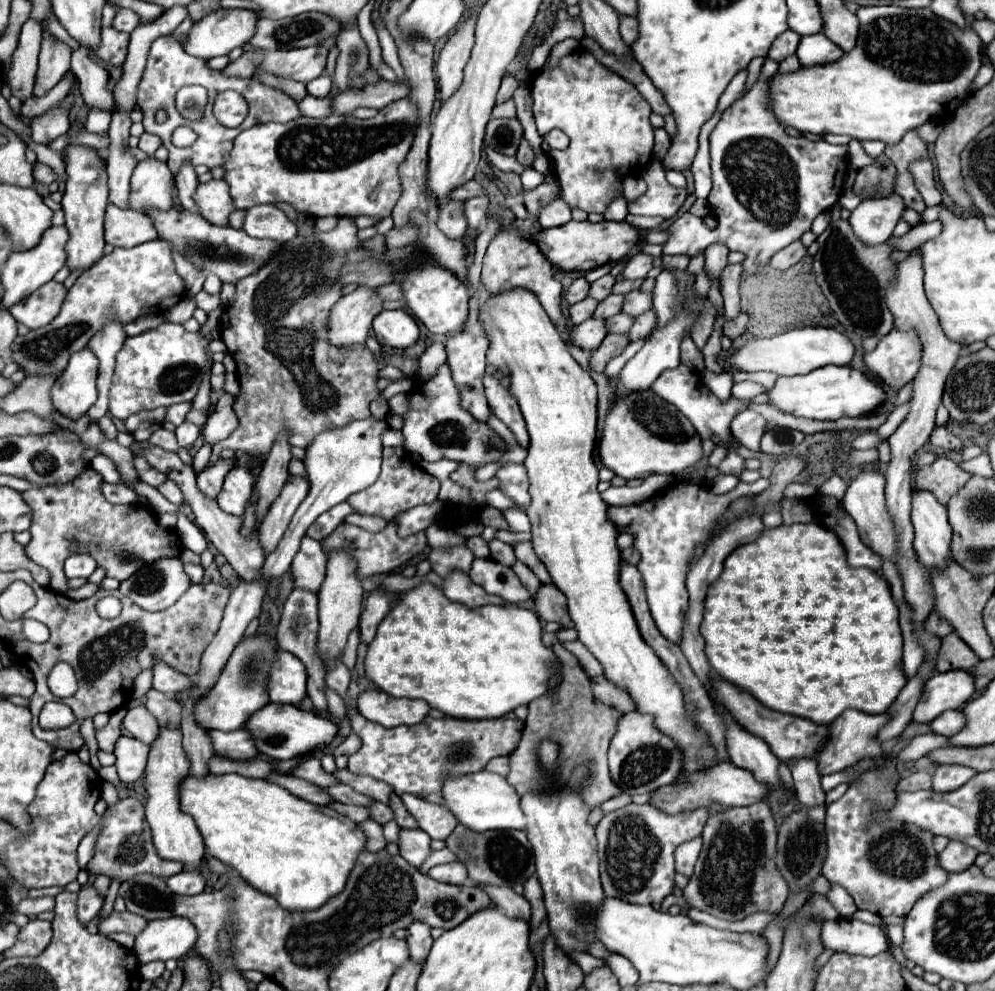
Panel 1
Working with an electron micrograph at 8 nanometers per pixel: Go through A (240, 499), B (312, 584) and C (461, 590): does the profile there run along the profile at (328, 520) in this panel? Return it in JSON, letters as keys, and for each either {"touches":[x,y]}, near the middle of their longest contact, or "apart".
{"A":"apart","B":{"touches":[313,537]},"C":"apart"}

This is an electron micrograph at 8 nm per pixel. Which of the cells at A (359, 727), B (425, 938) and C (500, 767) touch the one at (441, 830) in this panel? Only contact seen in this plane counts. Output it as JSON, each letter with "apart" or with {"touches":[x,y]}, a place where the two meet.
{"A":{"touches":[421,797]},"B":"apart","C":"apart"}

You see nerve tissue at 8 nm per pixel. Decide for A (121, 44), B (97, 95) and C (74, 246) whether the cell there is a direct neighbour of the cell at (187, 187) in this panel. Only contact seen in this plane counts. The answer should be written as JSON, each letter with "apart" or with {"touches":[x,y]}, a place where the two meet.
{"A":"apart","B":"apart","C":"apart"}

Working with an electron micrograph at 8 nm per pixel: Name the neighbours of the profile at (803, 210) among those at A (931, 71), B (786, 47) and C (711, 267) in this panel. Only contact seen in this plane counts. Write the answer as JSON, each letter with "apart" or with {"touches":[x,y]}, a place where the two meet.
{"A":{"touches":[770,101]},"B":{"touches":[773,59]},"C":{"touches":[718,242]}}

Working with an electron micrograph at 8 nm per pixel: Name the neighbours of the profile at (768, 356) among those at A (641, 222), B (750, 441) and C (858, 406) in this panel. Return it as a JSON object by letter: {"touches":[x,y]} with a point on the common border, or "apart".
{"A":"apart","B":"apart","C":{"touches":[815,369]}}

